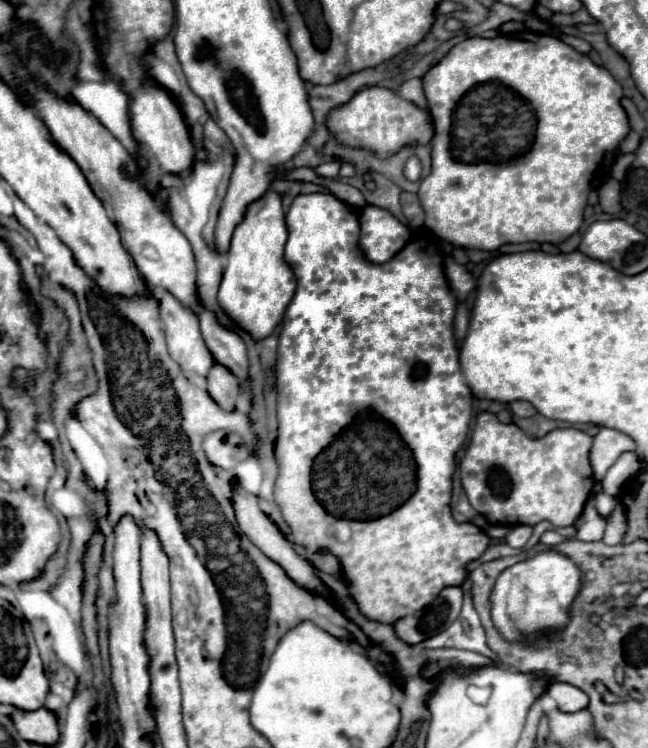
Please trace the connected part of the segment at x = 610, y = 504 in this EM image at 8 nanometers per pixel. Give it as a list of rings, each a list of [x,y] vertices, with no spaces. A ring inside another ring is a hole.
[[[598,492],[598,494],[596,494],[596,508],[598,508],[598,514],[600,514],[604,520],[610,518],[610,514],[612,514],[614,508],[616,508],[616,504],[618,504],[618,500],[616,500],[614,496],[608,496],[608,494],[604,494],[604,492]]]

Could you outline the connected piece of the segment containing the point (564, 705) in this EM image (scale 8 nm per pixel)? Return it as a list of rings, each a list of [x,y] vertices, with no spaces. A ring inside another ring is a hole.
[[[552,682],[546,688],[546,694],[556,700],[560,712],[578,712],[578,710],[588,706],[588,696],[580,688],[572,686],[572,684]]]

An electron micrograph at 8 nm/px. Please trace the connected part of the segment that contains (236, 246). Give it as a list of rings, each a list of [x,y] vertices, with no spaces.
[[[272,188],[264,194],[264,198],[250,202],[244,212],[244,220],[236,226],[236,230],[232,234],[232,242],[230,242],[230,250],[228,250],[228,266],[226,266],[222,282],[220,282],[218,302],[220,302],[222,310],[240,328],[246,328],[246,332],[250,332],[254,340],[262,340],[274,332],[274,328],[282,320],[284,310],[296,290],[296,276],[292,274],[292,268],[284,262],[284,242],[288,240],[288,228],[286,228],[284,218],[286,218],[286,212],[282,208],[282,194]]]

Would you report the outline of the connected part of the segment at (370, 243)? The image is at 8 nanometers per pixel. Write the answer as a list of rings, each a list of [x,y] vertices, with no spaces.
[[[378,206],[364,208],[360,216],[360,228],[360,248],[364,256],[374,264],[388,262],[406,246],[412,236],[408,226],[404,226],[388,210]]]

